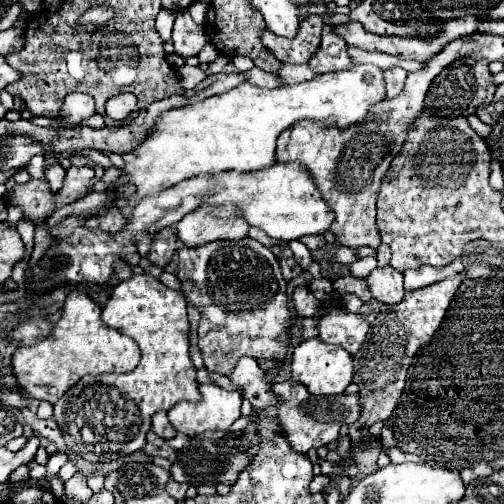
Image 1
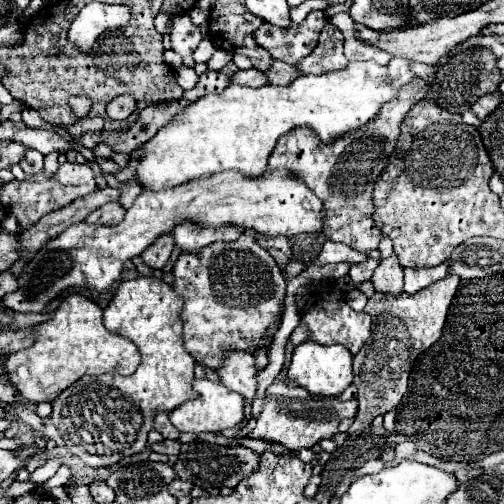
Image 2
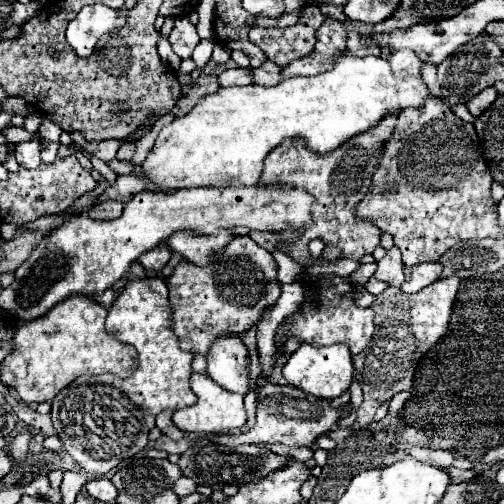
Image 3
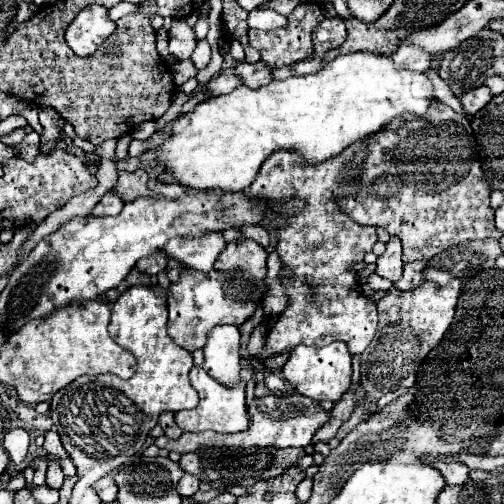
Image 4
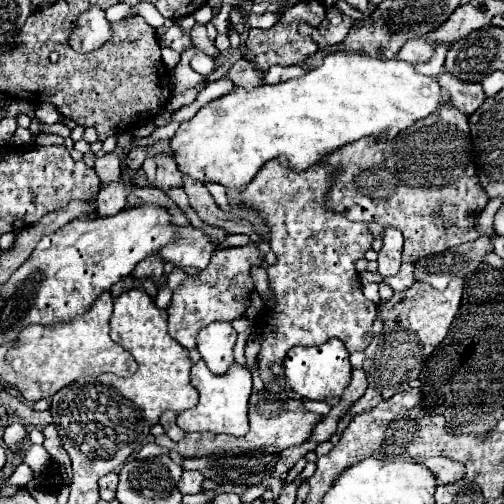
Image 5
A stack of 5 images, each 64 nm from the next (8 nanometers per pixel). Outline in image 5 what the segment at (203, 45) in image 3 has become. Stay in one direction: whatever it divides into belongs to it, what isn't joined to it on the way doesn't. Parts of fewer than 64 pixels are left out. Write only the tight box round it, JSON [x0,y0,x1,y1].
[190,52,214,76]

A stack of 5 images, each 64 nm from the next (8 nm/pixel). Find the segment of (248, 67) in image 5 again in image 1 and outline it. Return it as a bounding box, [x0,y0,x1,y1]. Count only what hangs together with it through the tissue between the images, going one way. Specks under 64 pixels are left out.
[276,64,316,86]

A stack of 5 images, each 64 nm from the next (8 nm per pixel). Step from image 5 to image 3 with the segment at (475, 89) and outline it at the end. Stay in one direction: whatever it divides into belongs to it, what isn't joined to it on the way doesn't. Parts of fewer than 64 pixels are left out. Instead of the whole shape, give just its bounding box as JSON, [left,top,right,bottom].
[468,88,498,116]

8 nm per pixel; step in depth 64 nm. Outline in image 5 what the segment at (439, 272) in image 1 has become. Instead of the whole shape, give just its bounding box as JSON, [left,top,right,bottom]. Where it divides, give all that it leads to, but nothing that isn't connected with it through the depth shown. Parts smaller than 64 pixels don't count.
[382,264,414,292]

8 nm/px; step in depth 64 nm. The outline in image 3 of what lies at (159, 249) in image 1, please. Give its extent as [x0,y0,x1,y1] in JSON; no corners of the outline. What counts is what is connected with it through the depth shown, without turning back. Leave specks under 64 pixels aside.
[140,244,170,272]

